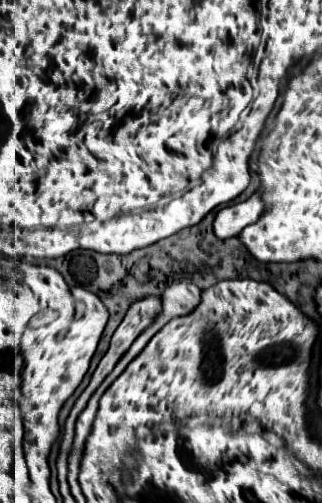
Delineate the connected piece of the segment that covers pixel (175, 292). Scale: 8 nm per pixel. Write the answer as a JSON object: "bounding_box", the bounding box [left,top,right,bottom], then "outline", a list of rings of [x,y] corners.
{"bounding_box":[148,283,202,331],"outline":[[[174,283],[174,285],[170,285],[162,293],[162,315],[148,329],[160,331],[170,319],[194,311],[196,305],[200,303],[200,295],[202,295],[202,289],[198,289],[192,283]]]}

